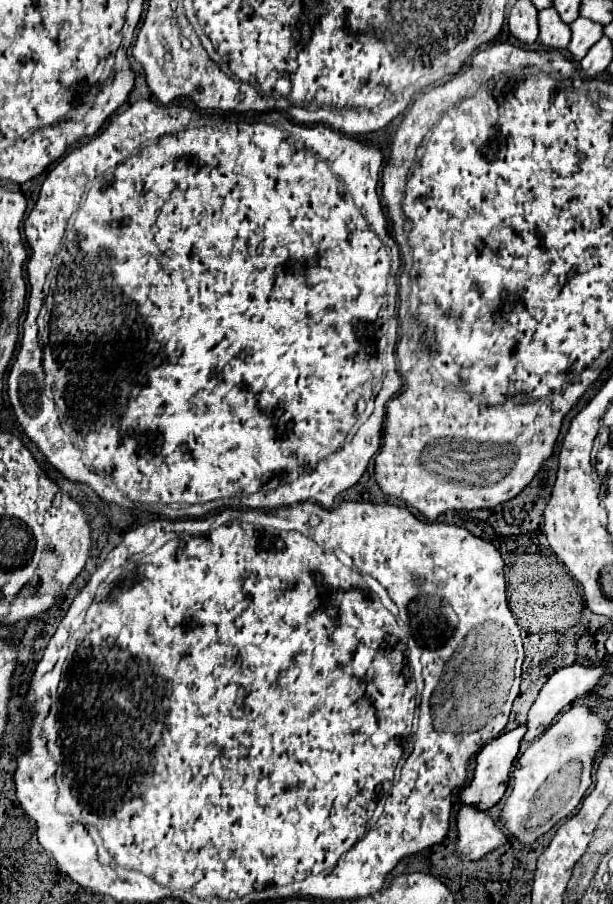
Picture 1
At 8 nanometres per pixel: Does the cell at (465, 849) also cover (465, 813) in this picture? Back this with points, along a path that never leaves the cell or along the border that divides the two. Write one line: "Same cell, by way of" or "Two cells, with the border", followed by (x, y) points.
Same cell, by way of (471, 831)

